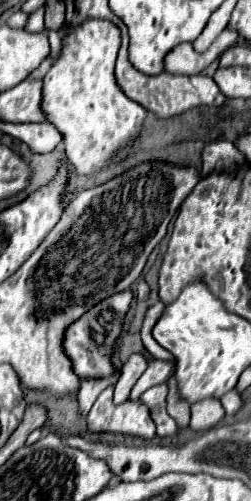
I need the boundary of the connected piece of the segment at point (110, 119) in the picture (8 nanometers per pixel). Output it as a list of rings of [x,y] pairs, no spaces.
[[[87,20],[67,40],[63,38],[63,50],[43,78],[41,112],[63,134],[67,160],[83,176],[93,176],[121,164],[147,118],[147,110],[129,100],[115,84],[113,68],[117,52],[119,28],[109,20]]]

